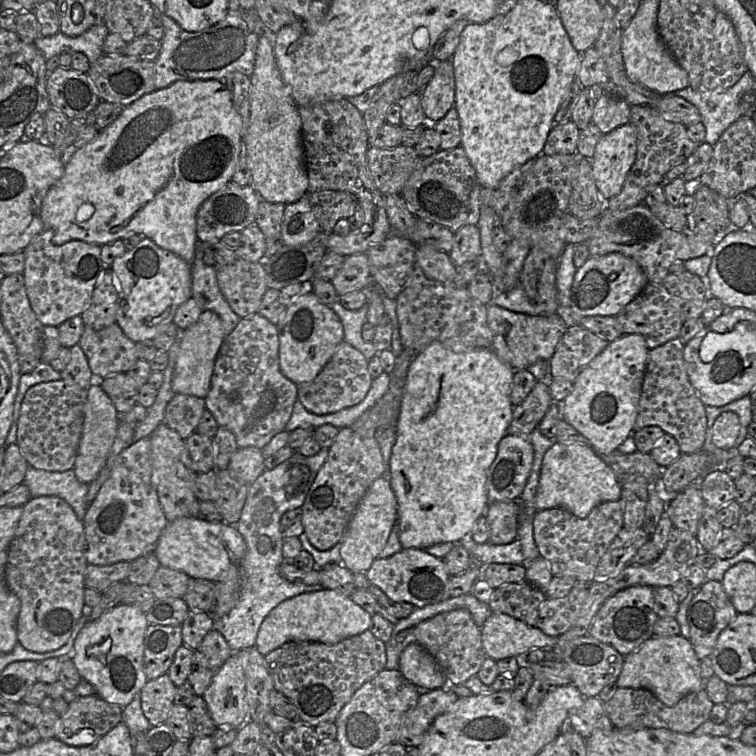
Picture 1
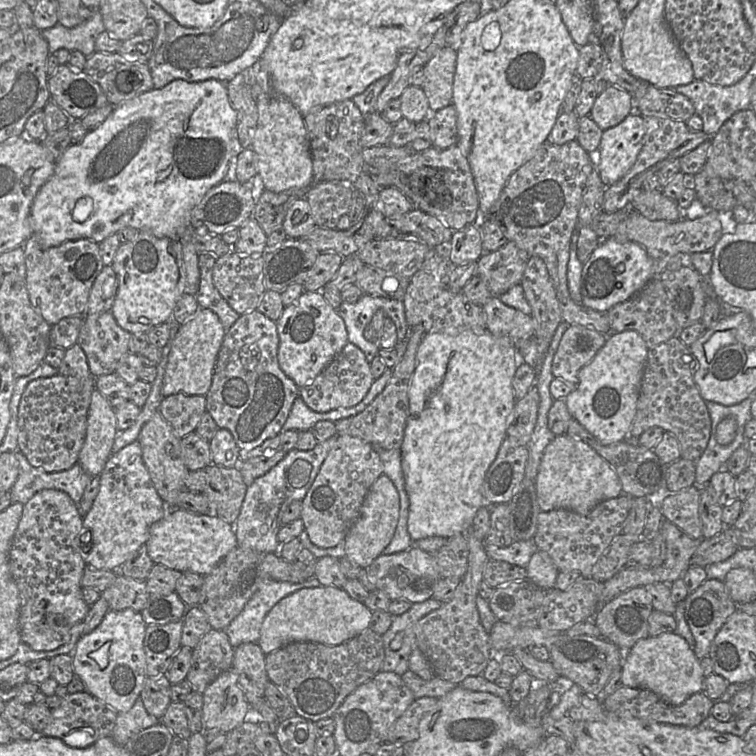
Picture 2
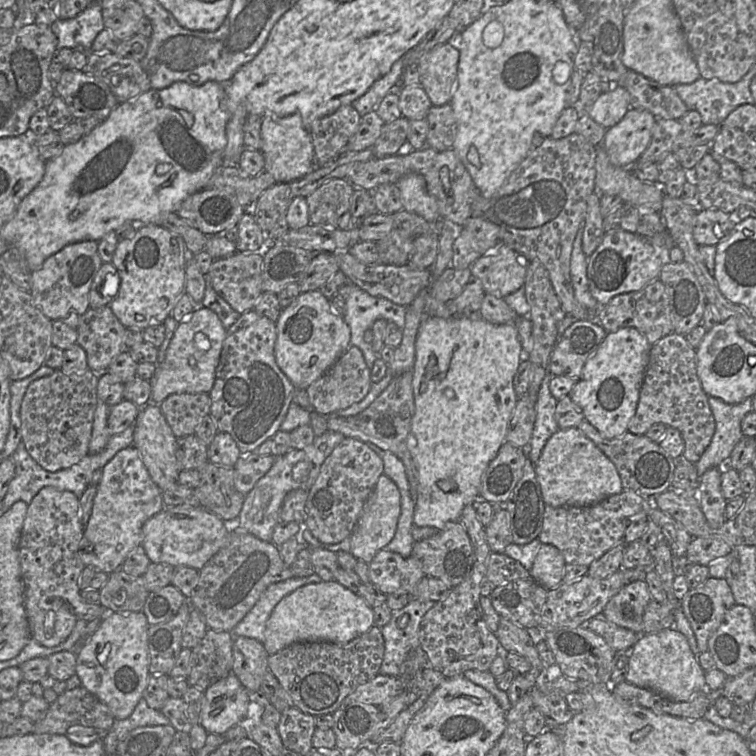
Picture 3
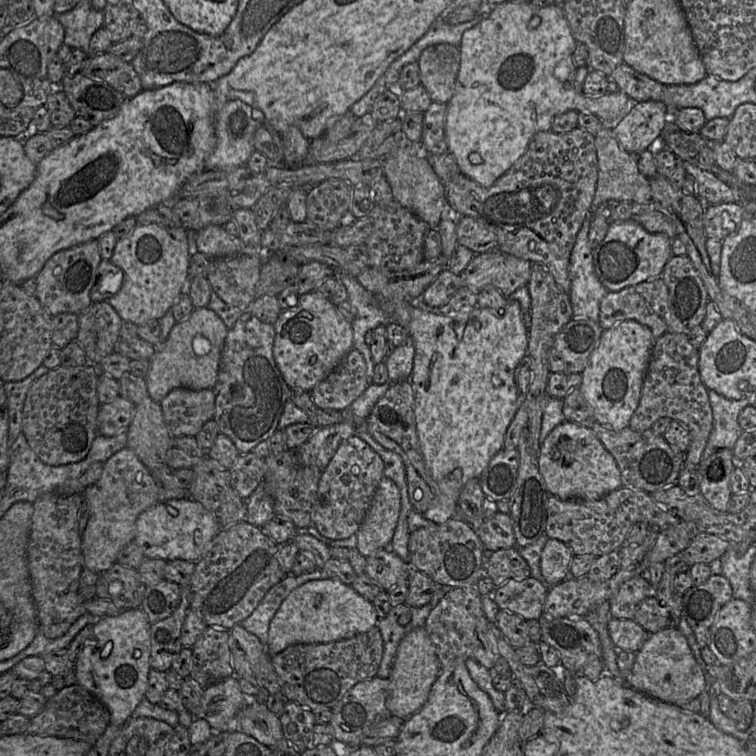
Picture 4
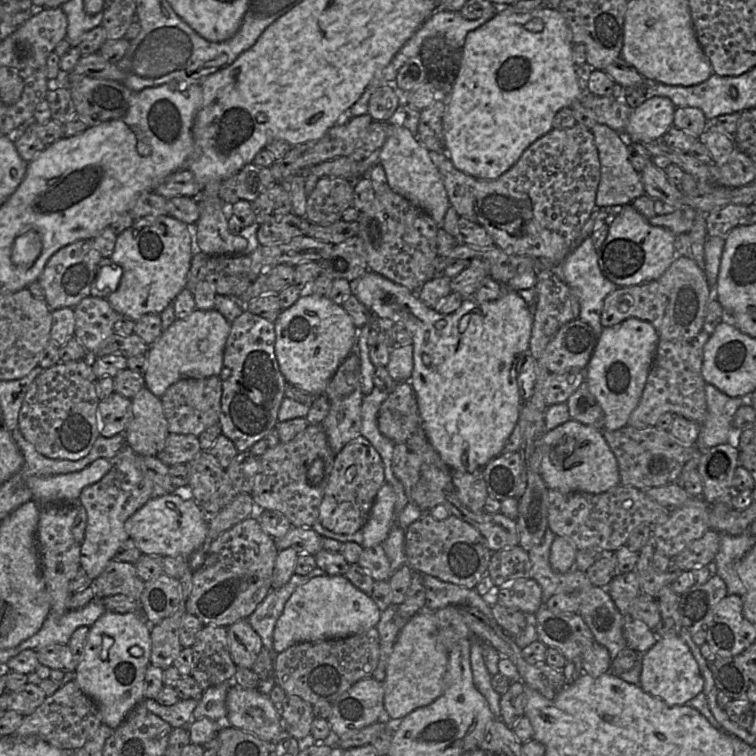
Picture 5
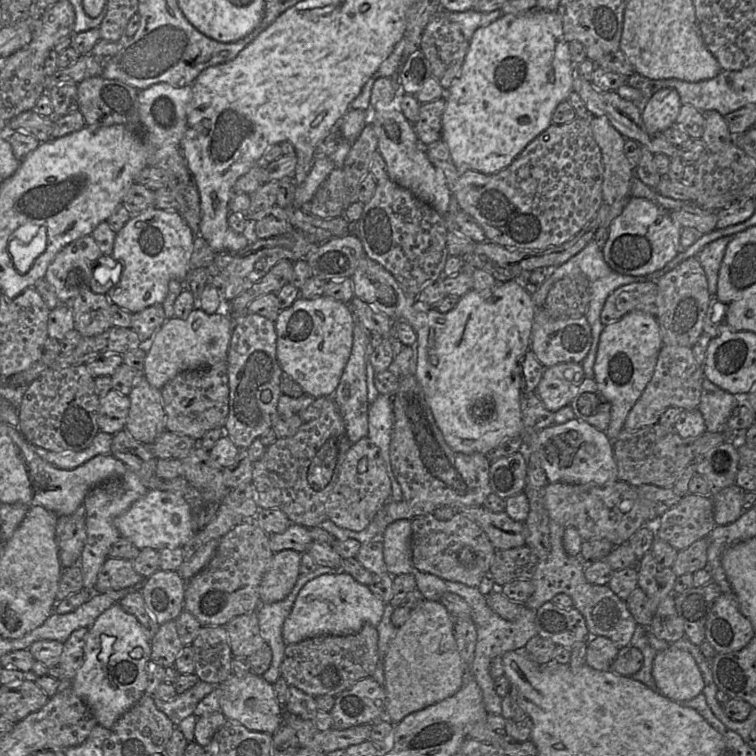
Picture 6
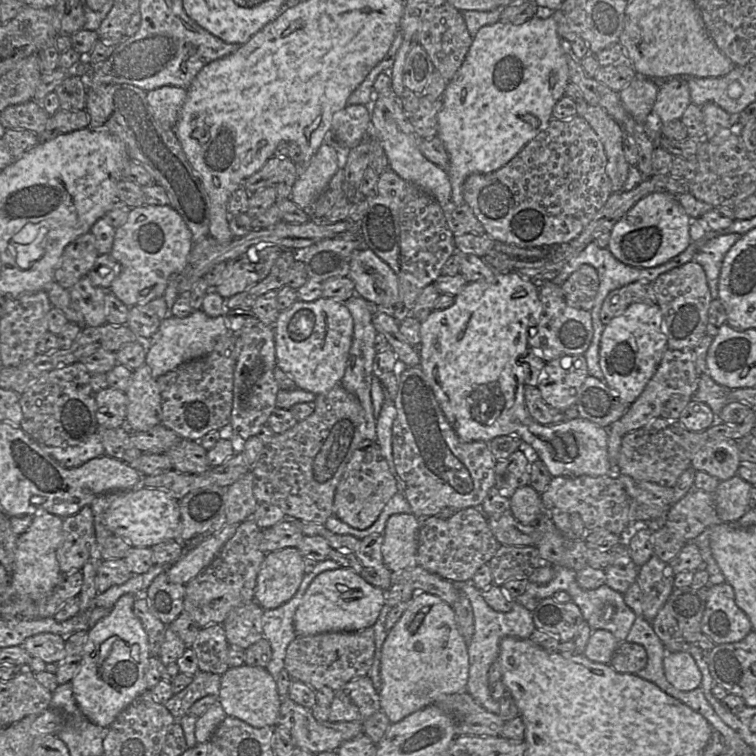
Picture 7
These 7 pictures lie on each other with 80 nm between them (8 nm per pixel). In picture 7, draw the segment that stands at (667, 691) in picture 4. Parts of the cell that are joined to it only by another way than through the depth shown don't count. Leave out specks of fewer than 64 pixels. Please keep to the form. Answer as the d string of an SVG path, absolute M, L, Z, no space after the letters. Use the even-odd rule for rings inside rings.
M688 651L667 653L663 668L667 681L679 691L692 691L701 685L702 674Z

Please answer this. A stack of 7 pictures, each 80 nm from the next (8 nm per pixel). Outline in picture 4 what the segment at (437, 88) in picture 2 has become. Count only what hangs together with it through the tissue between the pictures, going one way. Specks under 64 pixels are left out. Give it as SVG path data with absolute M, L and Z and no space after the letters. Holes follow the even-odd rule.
M440 43L423 50L418 59L421 85L432 101L448 104L453 96L460 68L460 49Z

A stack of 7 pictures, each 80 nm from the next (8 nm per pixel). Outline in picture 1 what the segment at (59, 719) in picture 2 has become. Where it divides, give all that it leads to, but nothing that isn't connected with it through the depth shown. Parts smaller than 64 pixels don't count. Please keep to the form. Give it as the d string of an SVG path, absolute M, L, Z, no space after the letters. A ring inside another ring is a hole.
M98 695L79 696L59 717L55 738L70 746L90 745L121 721L122 709Z

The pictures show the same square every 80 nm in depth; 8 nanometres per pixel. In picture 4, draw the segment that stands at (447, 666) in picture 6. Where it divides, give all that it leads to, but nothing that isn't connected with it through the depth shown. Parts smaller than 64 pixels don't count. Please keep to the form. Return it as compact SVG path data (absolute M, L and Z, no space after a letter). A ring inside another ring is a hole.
M418 627L405 635L399 643L393 663L386 706L392 716L404 720L419 711L426 703L431 687L441 673L442 666L435 646L424 627Z

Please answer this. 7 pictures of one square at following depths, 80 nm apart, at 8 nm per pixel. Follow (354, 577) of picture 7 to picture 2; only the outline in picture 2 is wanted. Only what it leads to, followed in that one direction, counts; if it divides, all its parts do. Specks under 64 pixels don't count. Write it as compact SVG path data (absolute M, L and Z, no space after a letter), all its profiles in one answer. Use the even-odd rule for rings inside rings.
M319 586L304 588L280 600L265 617L258 645L268 655L293 642L316 642L337 646L369 628L372 611L352 599L343 588Z

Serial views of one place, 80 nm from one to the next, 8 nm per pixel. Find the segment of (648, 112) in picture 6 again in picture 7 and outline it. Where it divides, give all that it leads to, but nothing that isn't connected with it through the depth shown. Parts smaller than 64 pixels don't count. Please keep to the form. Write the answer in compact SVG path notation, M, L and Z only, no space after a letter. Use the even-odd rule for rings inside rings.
M673 77L659 87L651 115L657 116L660 124L680 120L690 104L687 81L682 77Z

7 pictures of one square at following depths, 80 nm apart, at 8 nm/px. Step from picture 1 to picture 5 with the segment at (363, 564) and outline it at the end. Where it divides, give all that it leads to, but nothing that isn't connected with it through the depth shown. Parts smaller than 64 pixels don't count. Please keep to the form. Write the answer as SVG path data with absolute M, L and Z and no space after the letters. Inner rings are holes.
M385 482L379 489L367 522L362 528L363 542L361 546L363 549L372 548L386 540L394 526L395 502L394 489L391 484Z

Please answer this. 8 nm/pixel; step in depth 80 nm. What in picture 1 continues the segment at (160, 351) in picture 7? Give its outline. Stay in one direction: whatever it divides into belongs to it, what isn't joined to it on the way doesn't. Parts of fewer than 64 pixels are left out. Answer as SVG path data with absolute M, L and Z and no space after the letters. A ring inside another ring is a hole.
M203 310L197 322L184 330L171 382L175 394L193 395L203 399L206 397L215 361L225 337L219 315L211 310Z

